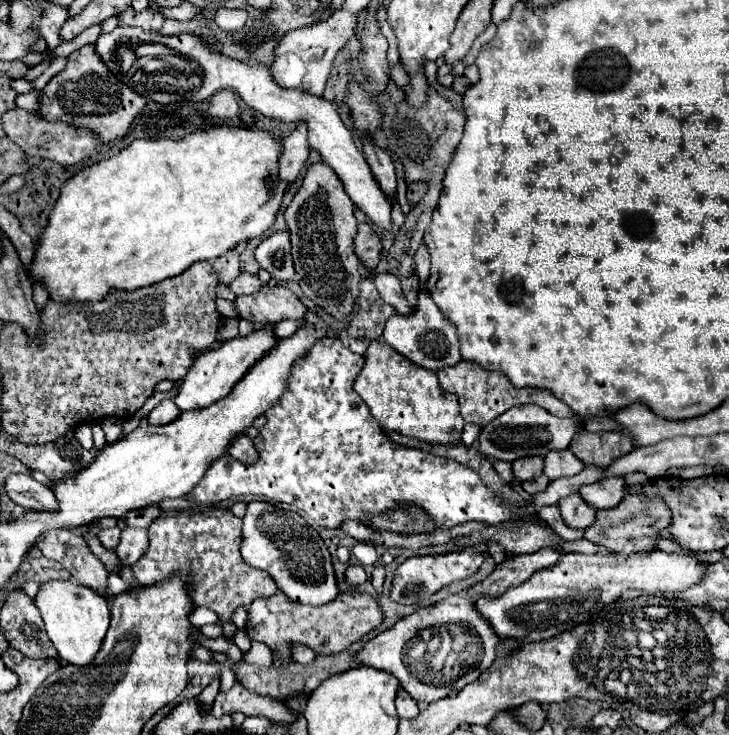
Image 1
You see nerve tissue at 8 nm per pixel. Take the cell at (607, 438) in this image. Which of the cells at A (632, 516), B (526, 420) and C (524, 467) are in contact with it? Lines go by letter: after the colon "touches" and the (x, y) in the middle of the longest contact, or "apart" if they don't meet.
A: apart
B: touches (574, 435)
C: apart

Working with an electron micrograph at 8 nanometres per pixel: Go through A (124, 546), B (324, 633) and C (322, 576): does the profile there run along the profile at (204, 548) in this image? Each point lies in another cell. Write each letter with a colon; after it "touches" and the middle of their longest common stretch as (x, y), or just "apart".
A: touches (146, 548)
B: touches (262, 598)
C: touches (250, 564)

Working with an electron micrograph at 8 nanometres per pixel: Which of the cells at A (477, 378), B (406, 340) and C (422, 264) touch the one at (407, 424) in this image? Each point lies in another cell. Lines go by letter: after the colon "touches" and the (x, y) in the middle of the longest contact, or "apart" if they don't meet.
A: touches (454, 395)
B: touches (407, 357)
C: apart

